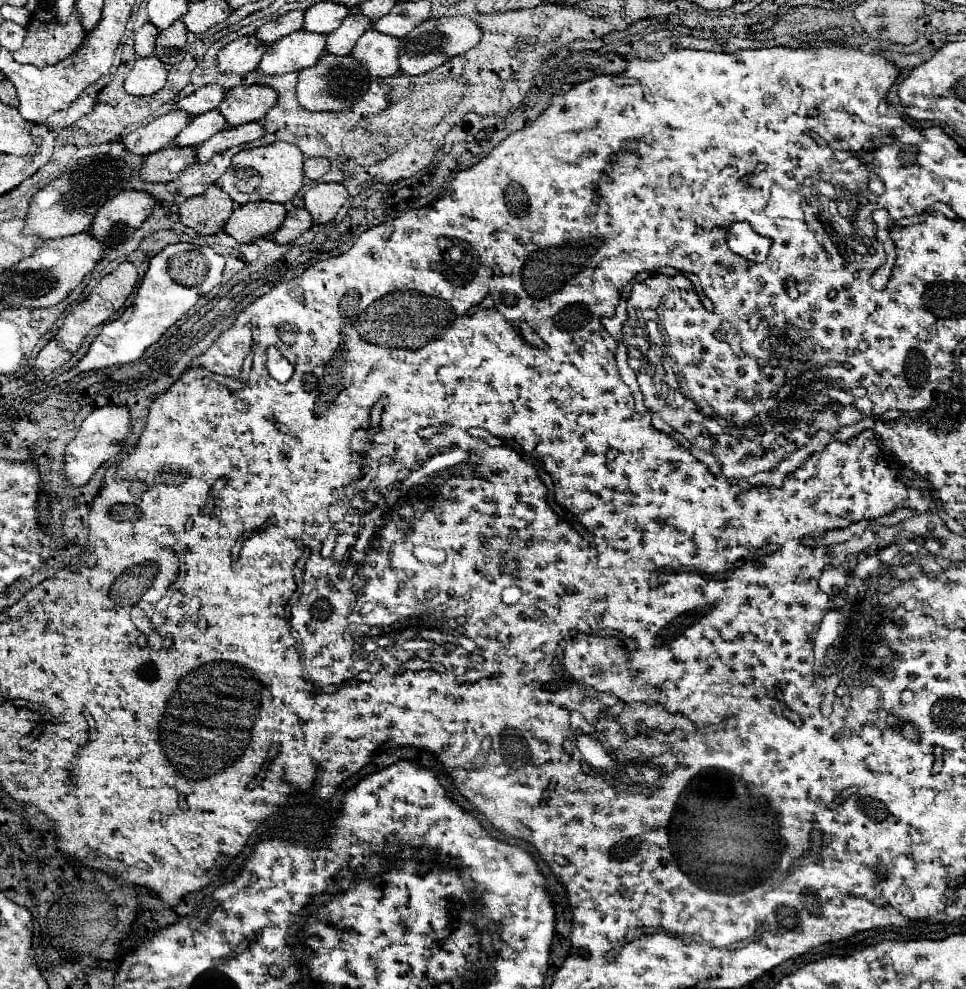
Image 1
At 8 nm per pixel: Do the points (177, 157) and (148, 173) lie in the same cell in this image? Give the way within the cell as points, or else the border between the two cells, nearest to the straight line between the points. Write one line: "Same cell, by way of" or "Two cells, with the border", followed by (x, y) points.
Same cell, by way of (171, 154)

